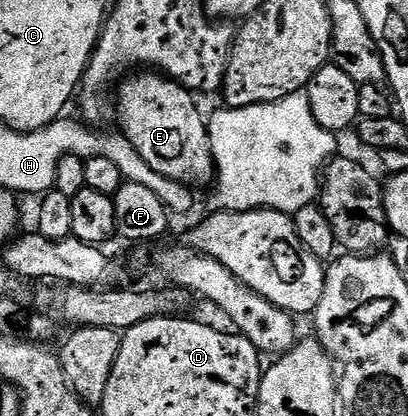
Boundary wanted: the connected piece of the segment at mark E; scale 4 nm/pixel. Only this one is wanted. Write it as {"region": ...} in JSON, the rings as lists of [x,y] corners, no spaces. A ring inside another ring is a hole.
{"region":[[[139,71],[131,76],[118,86],[118,89],[120,88],[118,128],[123,136],[129,139],[129,143],[133,143],[133,147],[137,147],[137,155],[141,155],[141,159],[145,159],[145,163],[149,163],[153,171],[161,171],[161,175],[169,179],[190,183],[195,187],[207,184],[210,186],[215,180],[215,160],[211,154],[207,121],[199,114],[199,105],[195,102],[196,94],[158,71]]]}

